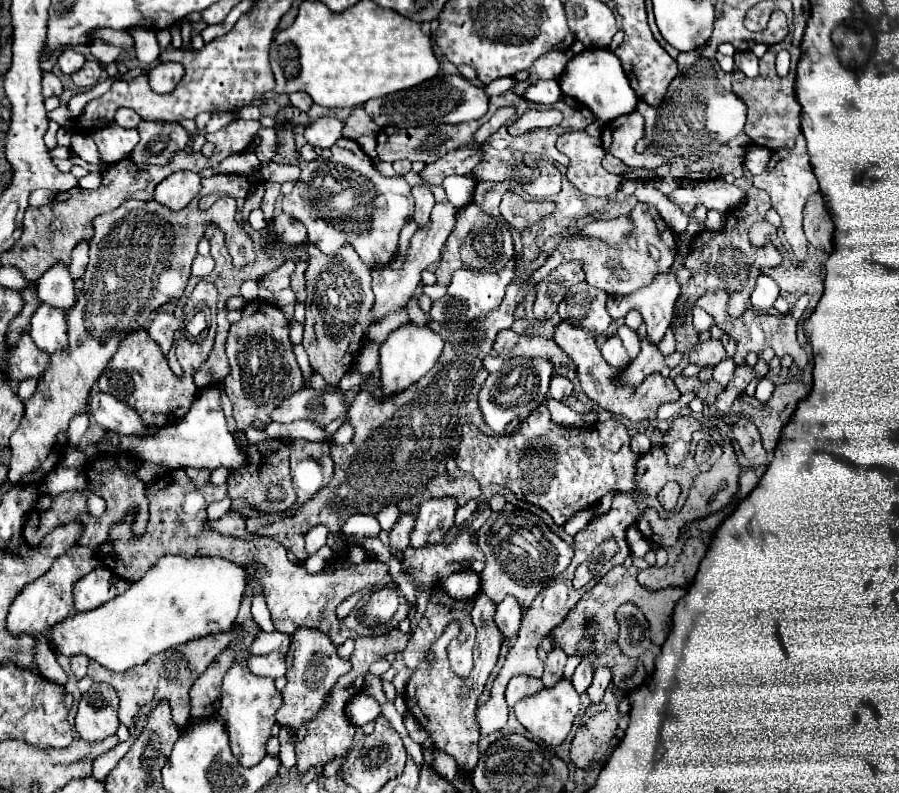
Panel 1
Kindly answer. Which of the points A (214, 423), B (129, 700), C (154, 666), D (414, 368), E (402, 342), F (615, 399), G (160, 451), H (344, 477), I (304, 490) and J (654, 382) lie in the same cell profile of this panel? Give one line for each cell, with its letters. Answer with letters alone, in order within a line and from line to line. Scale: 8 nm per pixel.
A G
B C
D E
F J
H
I

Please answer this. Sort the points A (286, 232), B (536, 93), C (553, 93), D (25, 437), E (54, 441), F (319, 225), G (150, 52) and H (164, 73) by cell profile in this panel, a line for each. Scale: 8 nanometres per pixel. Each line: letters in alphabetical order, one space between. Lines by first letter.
A
B C
D E
F
G
H

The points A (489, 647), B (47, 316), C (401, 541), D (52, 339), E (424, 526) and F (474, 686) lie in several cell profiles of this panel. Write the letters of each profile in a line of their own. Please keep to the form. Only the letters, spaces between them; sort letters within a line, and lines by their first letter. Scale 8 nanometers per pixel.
A F
B D
C
E

